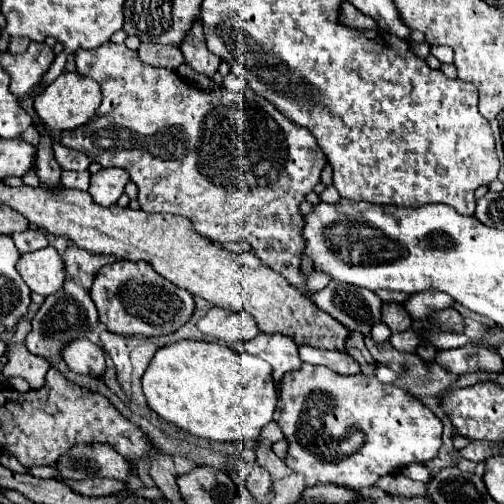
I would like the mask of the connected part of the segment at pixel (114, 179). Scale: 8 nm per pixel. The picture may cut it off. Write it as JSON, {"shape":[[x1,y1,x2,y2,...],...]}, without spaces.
{"shape":[[102,169,92,175,92,183,88,193,98,205,110,207,118,201,118,197,124,193,124,187,128,183,128,171,124,169]]}

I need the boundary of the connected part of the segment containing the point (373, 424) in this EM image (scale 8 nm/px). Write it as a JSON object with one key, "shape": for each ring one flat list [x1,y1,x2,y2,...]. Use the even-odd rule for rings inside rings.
{"shape":[[304,363,298,371,284,375,280,385,280,419,278,425,290,445,286,455,286,465,294,473,302,473,306,479,306,487,314,487,318,483,336,483,354,491,364,487,372,487,380,477,414,463,426,463,436,457,442,441,442,423,440,419,424,407,420,401,406,395,402,389,394,385,384,385,376,377,366,379,364,375,336,375,334,371,318,365],[362,431,364,445,354,455,342,455,338,449,338,439]]}

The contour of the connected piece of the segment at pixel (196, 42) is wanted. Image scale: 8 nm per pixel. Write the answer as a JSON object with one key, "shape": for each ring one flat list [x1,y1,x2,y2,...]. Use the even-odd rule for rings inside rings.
{"shape":[[196,19,196,23,190,27,188,37,180,43,180,51,184,53,186,63,196,73,202,73,202,75,212,77,218,71,218,65,220,65,222,59,218,55,214,55,212,51,208,51,206,39,204,39,204,33,202,33,202,21,200,19]]}

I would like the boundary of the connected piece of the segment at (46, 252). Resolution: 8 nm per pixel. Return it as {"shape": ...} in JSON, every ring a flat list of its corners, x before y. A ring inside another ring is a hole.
{"shape":[[54,247,22,255,16,267,26,285,34,293,40,293,42,297,54,295,56,291,62,289,62,283,70,279,66,273,64,259]]}

